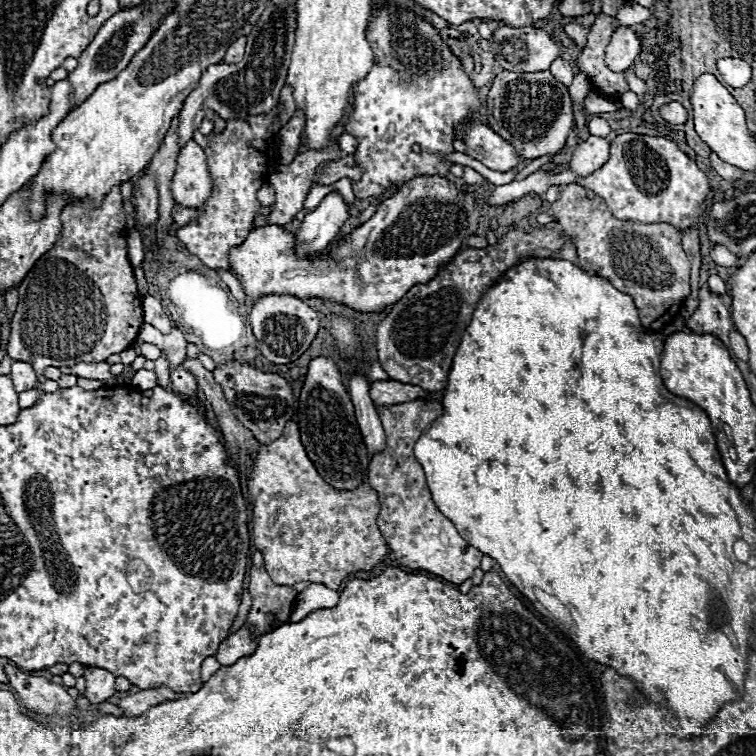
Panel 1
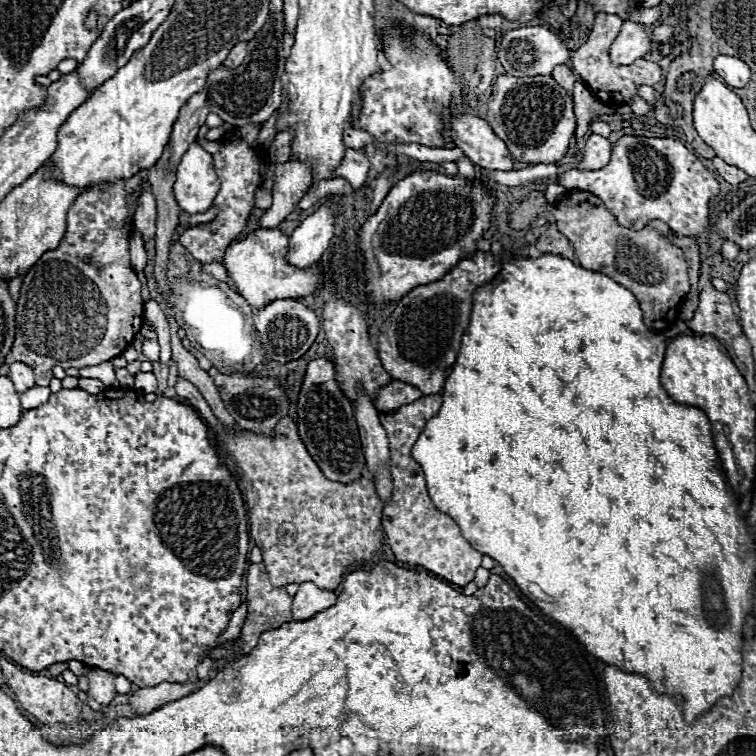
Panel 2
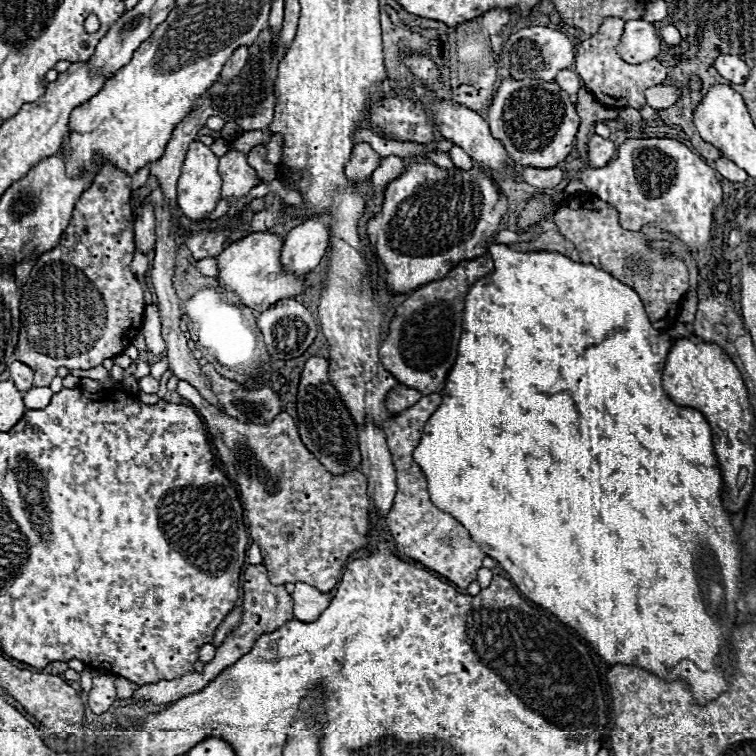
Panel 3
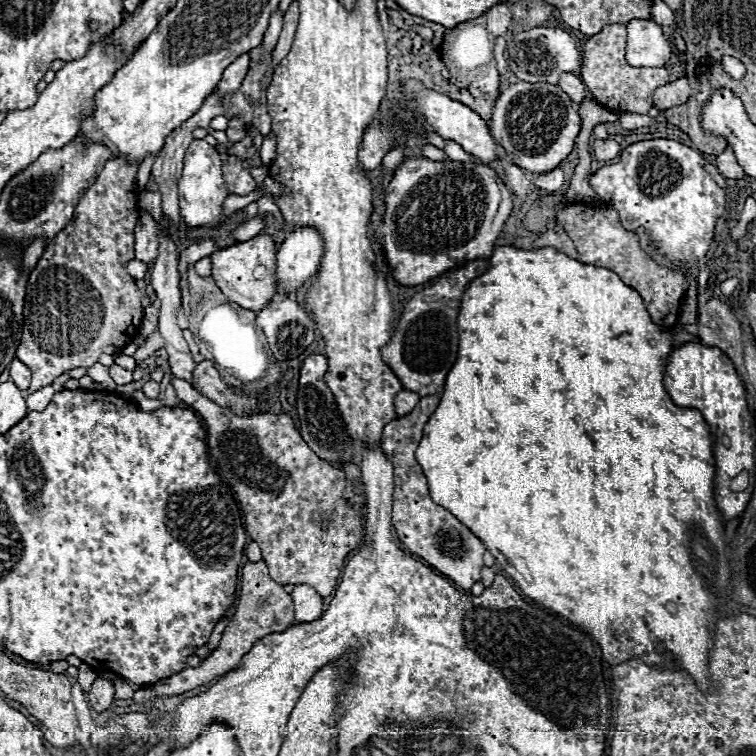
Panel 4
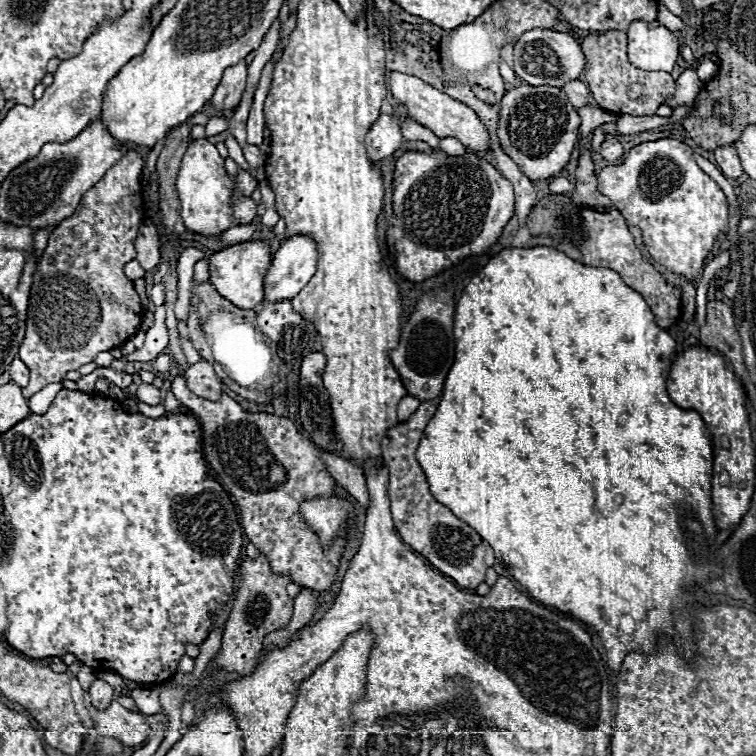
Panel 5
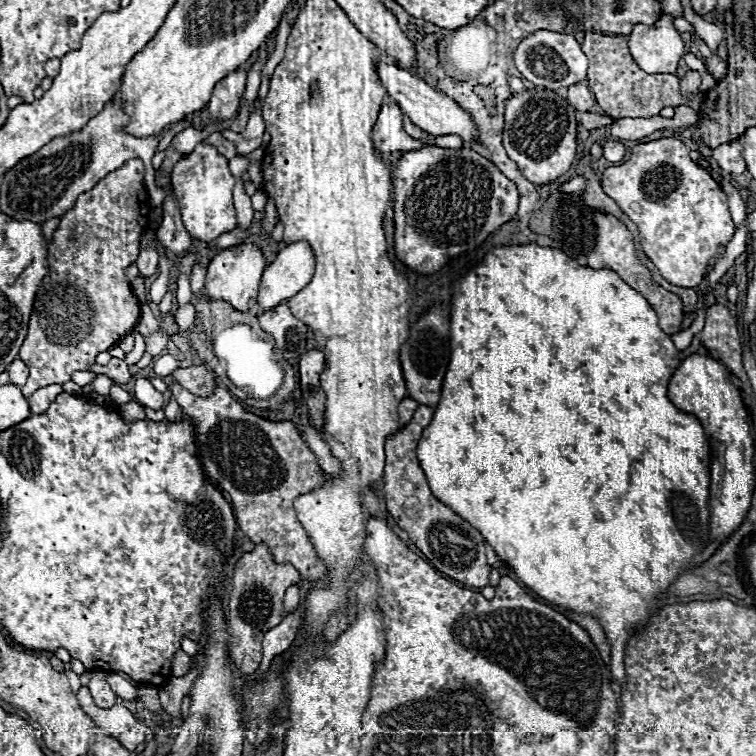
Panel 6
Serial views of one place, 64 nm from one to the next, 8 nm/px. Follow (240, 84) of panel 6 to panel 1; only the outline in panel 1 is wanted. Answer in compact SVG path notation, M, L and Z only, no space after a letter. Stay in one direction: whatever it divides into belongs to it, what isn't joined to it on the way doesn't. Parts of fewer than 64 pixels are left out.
M240 36L240 38L226 50L224 62L226 62L226 64L236 64L236 62L240 62L242 56L244 56L244 46L246 46L246 38Z

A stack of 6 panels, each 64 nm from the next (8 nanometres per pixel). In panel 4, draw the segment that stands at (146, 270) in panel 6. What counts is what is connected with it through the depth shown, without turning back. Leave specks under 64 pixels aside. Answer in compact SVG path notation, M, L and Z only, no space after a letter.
M140 212L136 224L136 258L152 264L158 254L158 238L156 238L156 222L148 212Z

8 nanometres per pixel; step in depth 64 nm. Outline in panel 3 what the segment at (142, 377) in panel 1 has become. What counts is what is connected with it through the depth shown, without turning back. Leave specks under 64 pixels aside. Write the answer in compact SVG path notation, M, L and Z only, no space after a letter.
M144 376L138 380L138 388L144 392L144 394L156 394L158 392L158 380L152 378L152 376Z

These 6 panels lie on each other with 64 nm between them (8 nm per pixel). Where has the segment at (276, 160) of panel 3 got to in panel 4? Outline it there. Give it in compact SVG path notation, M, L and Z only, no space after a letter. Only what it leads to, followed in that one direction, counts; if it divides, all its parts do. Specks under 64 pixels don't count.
M268 134L268 140L264 138L264 144L262 144L262 150L260 150L260 158L264 164L272 164L274 158L276 158L276 136L274 134Z

